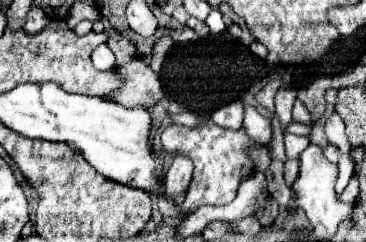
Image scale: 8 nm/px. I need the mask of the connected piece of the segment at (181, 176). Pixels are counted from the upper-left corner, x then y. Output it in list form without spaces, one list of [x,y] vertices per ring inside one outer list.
[[[184,154],[174,156],[172,166],[168,168],[166,180],[164,180],[164,186],[166,186],[166,192],[170,194],[170,198],[174,198],[176,194],[180,194],[182,190],[188,188],[190,180],[192,180],[192,170],[194,170],[194,164],[188,156],[184,156]]]

